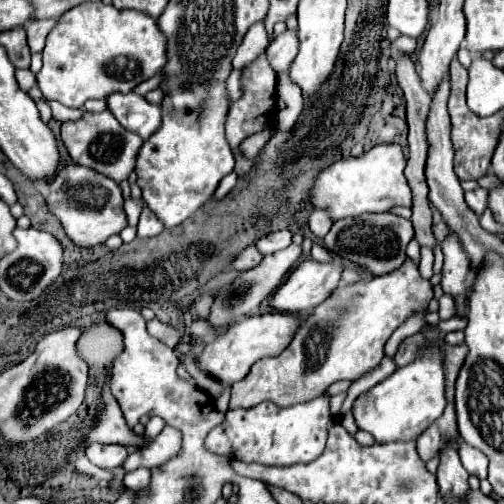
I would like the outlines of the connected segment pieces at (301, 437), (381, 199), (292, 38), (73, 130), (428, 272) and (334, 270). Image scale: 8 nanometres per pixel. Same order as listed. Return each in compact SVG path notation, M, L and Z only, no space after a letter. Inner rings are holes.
M328 395L294 407L278 407L270 401L264 401L252 409L228 409L224 421L208 433L206 449L230 459L234 459L234 451L238 449L242 461L274 467L310 463L326 447L328 423L332 423Z
M396 143L376 145L360 157L340 159L314 177L310 189L312 209L324 209L332 221L340 221L346 217L358 217L362 213L390 211L394 205L410 207L412 195L404 177L404 167L406 159L402 155L402 147Z
M286 29L268 47L266 57L268 57L268 63L272 65L272 69L278 73L278 71L290 69L296 53L298 53L298 35L294 29Z
M108 109L102 113L88 113L86 111L78 121L62 123L62 141L68 147L70 157L78 165L90 167L90 169L114 179L116 183L128 179L130 171L136 165L136 155L144 143L138 135L130 133L128 129L122 129L118 119Z
M421 247L420 249L420 262L419 271L424 279L430 279L433 272L434 254L432 249L427 247Z
M302 261L290 277L274 291L270 307L278 313L300 315L320 305L338 285L342 263Z

